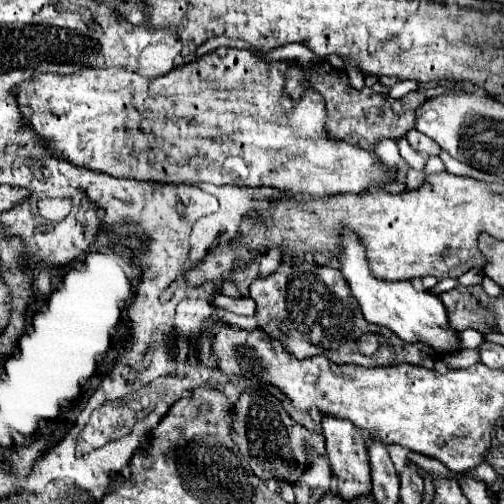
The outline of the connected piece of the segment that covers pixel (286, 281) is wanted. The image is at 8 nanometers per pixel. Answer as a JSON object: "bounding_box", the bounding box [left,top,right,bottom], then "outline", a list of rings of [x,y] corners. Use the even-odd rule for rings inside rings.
{"bounding_box":[250,262,410,366],"outline":[[[282,262],[282,266],[270,274],[270,276],[258,276],[250,284],[250,298],[256,302],[256,318],[262,330],[266,330],[272,338],[280,340],[286,352],[290,352],[296,358],[310,358],[310,356],[326,356],[328,360],[336,364],[358,364],[358,366],[390,366],[398,364],[398,356],[404,362],[410,360],[410,344],[402,342],[396,334],[386,332],[384,328],[372,326],[364,320],[358,302],[354,296],[350,296],[350,288],[346,288],[346,280],[342,280],[342,274],[338,268],[324,264],[288,264]],[[280,324],[288,328],[288,334],[280,330]],[[360,332],[378,332],[382,334],[382,346],[374,356],[362,356],[356,348]]]}

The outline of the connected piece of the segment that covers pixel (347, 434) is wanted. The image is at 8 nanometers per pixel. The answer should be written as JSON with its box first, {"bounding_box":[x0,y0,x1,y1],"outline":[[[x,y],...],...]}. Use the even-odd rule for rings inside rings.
{"bounding_box":[322,416,372,500],"outline":[[[324,416],[322,430],[326,436],[328,462],[340,480],[338,494],[348,500],[354,500],[356,496],[362,496],[362,494],[370,494],[370,488],[372,488],[370,464],[368,464],[368,450],[366,450],[366,440],[364,440],[362,432],[350,420],[340,420],[334,416]]]}

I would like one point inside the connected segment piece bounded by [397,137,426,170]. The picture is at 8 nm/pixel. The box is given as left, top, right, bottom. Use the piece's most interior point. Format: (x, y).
(414, 159)

